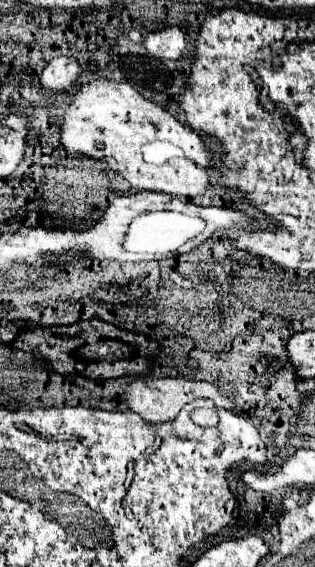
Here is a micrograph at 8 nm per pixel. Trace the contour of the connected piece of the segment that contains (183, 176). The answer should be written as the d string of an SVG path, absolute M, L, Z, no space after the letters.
M98 79L82 85L78 93L72 95L72 101L68 103L66 113L62 117L60 141L70 153L82 153L108 163L112 171L130 181L132 187L138 191L160 191L176 197L196 197L204 195L206 189L210 187L212 151L204 143L204 137L198 135L198 131L190 129L188 125L180 123L162 105L156 105L150 99L142 97L128 83Z

